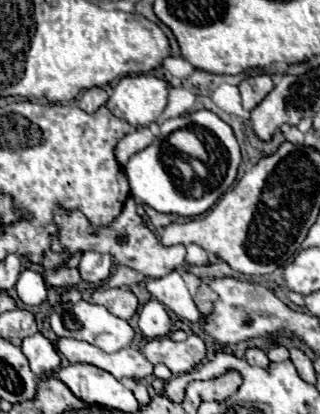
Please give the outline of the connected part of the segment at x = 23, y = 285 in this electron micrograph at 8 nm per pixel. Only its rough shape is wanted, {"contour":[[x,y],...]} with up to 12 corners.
{"contour":[[24,270],[16,282],[18,298],[28,306],[46,300],[44,274]]}

